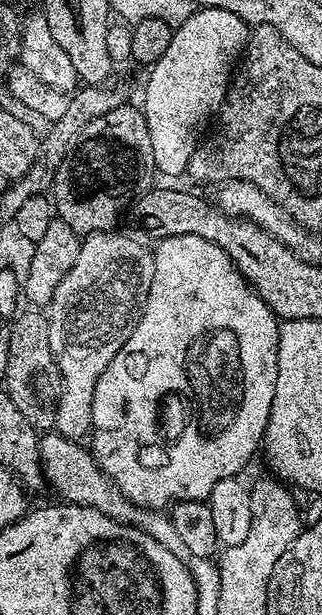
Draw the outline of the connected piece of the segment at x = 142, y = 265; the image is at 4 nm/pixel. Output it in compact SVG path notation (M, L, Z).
M113 230L86 236L79 244L73 269L69 269L65 277L61 277L61 285L57 285L49 304L49 349L53 349L53 357L63 378L63 392L53 416L53 427L67 439L79 441L84 438L83 434L86 436L91 431L93 393L97 389L97 381L101 373L105 373L109 361L117 357L125 341L129 341L129 337L134 333L139 312L147 302L149 285L153 285L155 257L152 248L147 248L145 244L138 243L127 235L119 234L118 230Z

